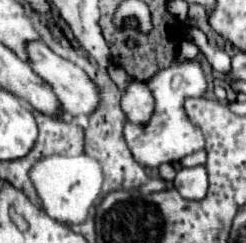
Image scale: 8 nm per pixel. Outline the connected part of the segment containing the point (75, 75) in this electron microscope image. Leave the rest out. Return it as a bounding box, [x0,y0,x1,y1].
[29,41,103,117]

